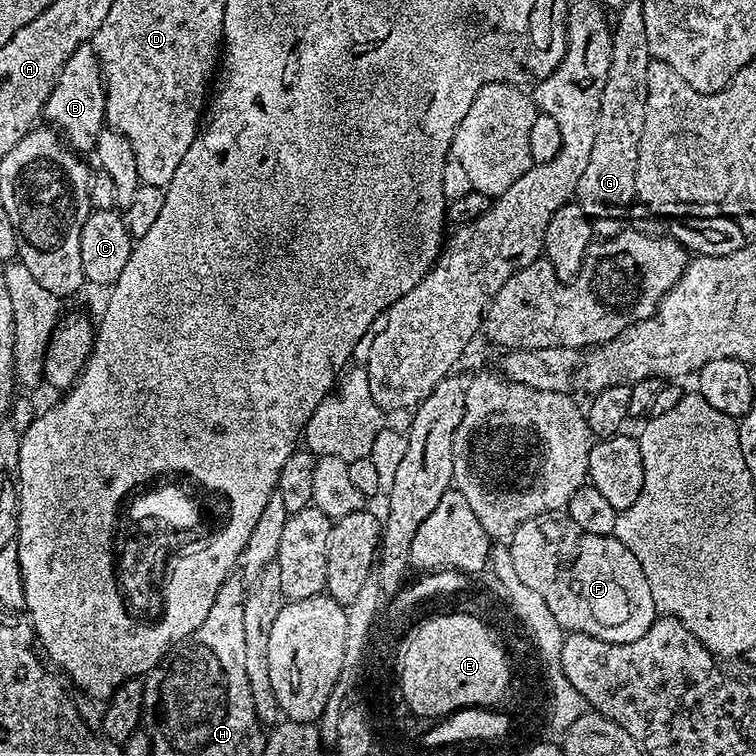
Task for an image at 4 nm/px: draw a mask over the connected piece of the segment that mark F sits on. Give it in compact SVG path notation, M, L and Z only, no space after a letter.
M547 512L522 522L522 526L518 526L518 530L512 532L508 549L510 558L514 558L514 570L518 573L518 578L522 578L522 582L526 582L526 586L530 586L530 590L536 591L546 601L546 607L554 614L554 618L558 618L565 633L581 632L587 636L598 638L602 642L614 642L615 644L638 642L638 638L642 638L646 634L646 630L650 630L650 626L656 621L658 613L654 606L654 597L650 594L650 585L646 582L646 574L642 574L642 566L638 566L638 558L634 558L634 554L630 554L630 550L626 550L626 546L622 546L622 542L618 542L615 535L586 534L586 530L582 530L582 526L578 526L578 522L571 520L567 514Z

